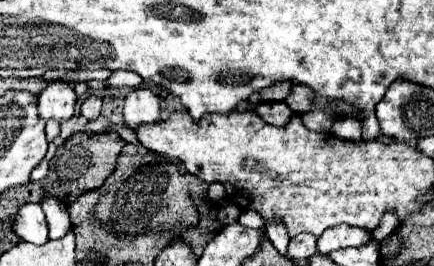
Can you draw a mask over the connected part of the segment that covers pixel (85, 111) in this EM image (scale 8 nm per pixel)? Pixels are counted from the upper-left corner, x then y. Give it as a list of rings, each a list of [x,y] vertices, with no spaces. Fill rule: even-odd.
[[[90,95],[90,97],[82,103],[80,113],[82,113],[88,121],[92,121],[92,119],[96,119],[96,117],[100,115],[100,107],[102,107],[102,99],[96,97],[96,95]]]

